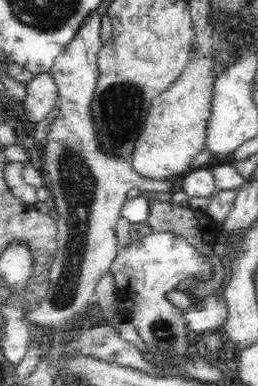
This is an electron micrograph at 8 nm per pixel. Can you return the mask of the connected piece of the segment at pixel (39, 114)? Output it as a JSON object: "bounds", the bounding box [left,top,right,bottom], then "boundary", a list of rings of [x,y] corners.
{"bounds":[22,72,58,122],"boundary":[[[47,72],[34,75],[27,87],[27,98],[22,102],[25,116],[31,122],[41,122],[58,104],[58,87],[53,75]]]}

